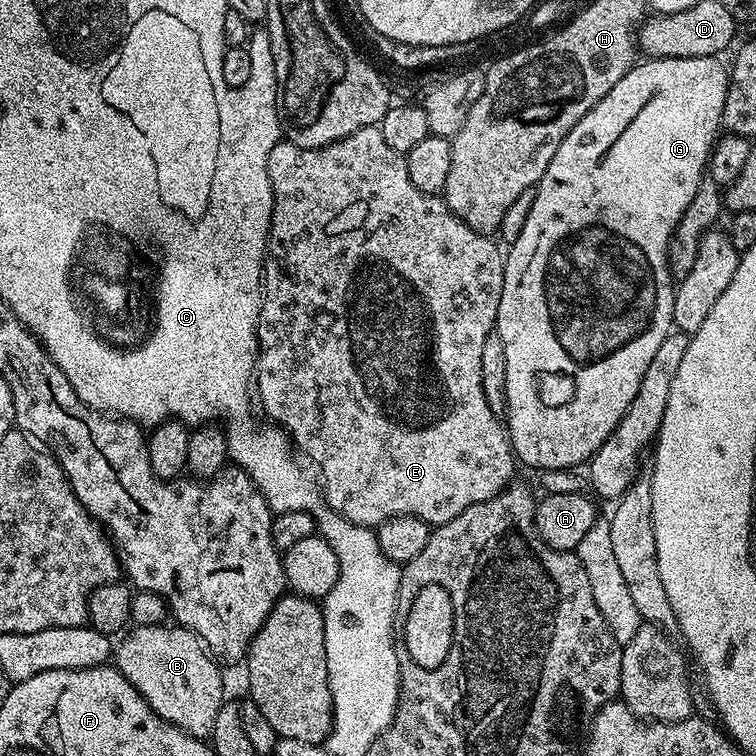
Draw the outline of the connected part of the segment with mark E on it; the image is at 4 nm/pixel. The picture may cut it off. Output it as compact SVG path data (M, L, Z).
M376 126L359 128L346 138L320 147L299 142L291 144L288 138L281 139L270 150L268 173L272 187L272 217L264 251L254 388L259 403L260 400L264 403L272 419L269 421L283 428L293 445L320 467L325 484L322 495L328 506L357 522L379 522L390 516L407 514L435 526L450 522L450 518L462 514L462 510L497 496L513 483L515 476L512 475L518 469L507 427L490 402L486 402L482 390L482 346L486 346L486 338L493 335L498 302L502 298L506 256L501 245L491 235L475 232L449 212L440 196L418 190L418 186L410 182L407 159L387 145Z

